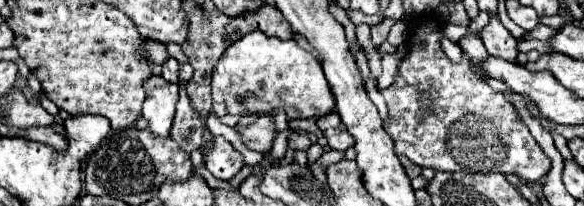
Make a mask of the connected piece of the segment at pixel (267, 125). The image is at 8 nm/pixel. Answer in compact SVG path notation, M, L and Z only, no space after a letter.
M268 114L258 116L254 124L250 124L244 130L240 130L240 136L242 136L244 144L248 148L260 152L260 154L266 154L272 148L276 134L278 134L276 124L274 124L272 116L268 116Z

